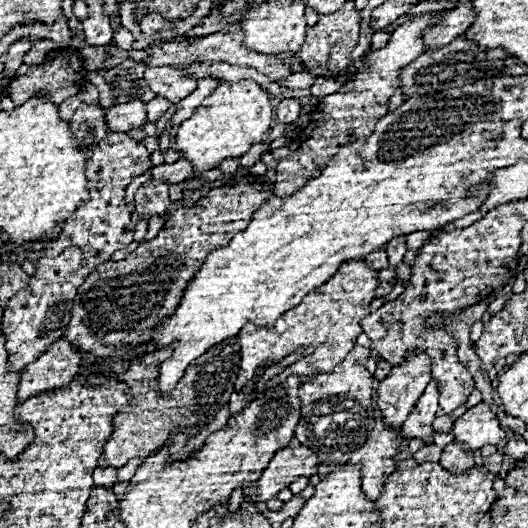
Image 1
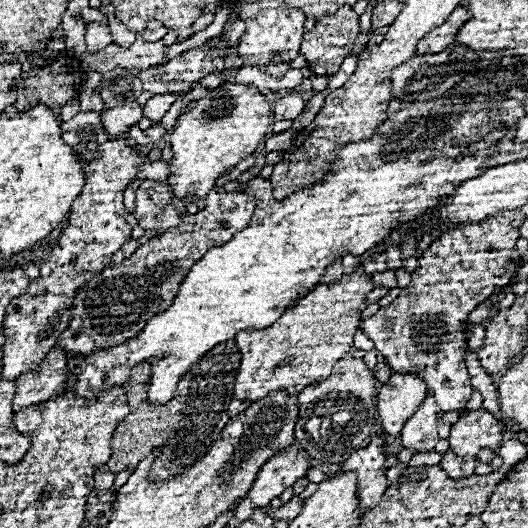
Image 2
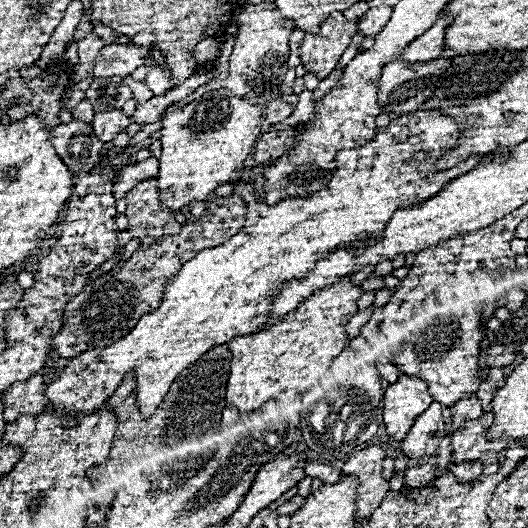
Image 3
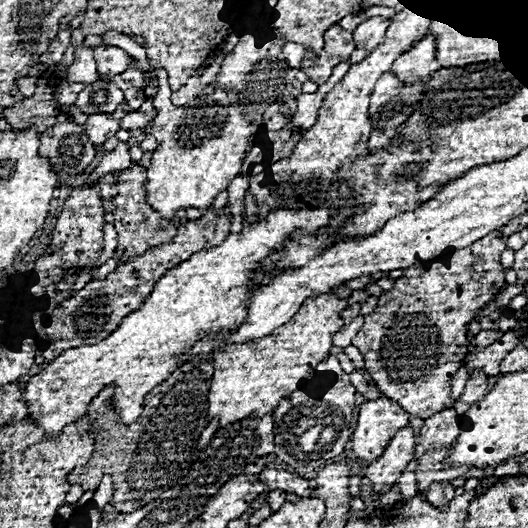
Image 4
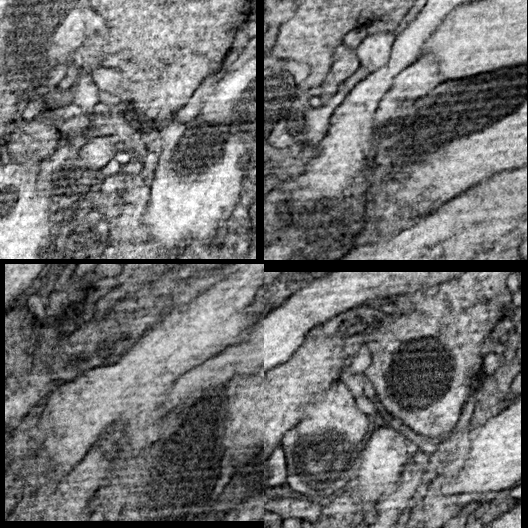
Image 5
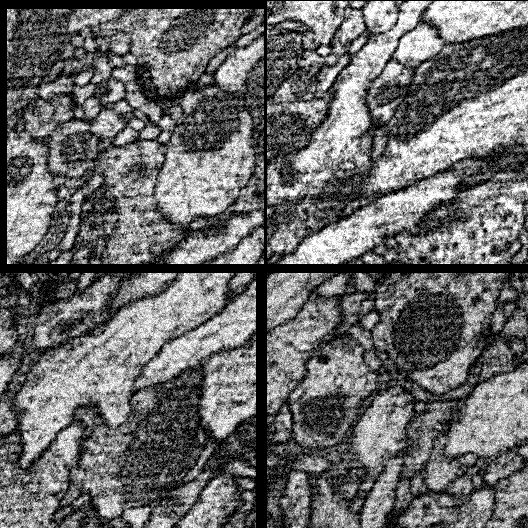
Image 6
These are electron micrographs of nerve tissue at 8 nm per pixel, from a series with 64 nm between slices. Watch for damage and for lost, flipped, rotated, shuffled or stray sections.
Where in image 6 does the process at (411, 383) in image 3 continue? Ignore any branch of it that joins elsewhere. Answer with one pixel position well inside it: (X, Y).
(382, 434)

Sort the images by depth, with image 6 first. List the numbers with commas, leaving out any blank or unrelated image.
6, 5, 4, 3, 2, 1

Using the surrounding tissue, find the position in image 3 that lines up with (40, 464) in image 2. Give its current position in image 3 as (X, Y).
(34, 467)

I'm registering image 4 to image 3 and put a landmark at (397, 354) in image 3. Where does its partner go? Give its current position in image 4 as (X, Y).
(374, 371)

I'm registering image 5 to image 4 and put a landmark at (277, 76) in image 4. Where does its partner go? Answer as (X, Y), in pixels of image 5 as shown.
(284, 94)

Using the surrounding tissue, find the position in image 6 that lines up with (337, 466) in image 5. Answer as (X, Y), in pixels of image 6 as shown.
(343, 422)

